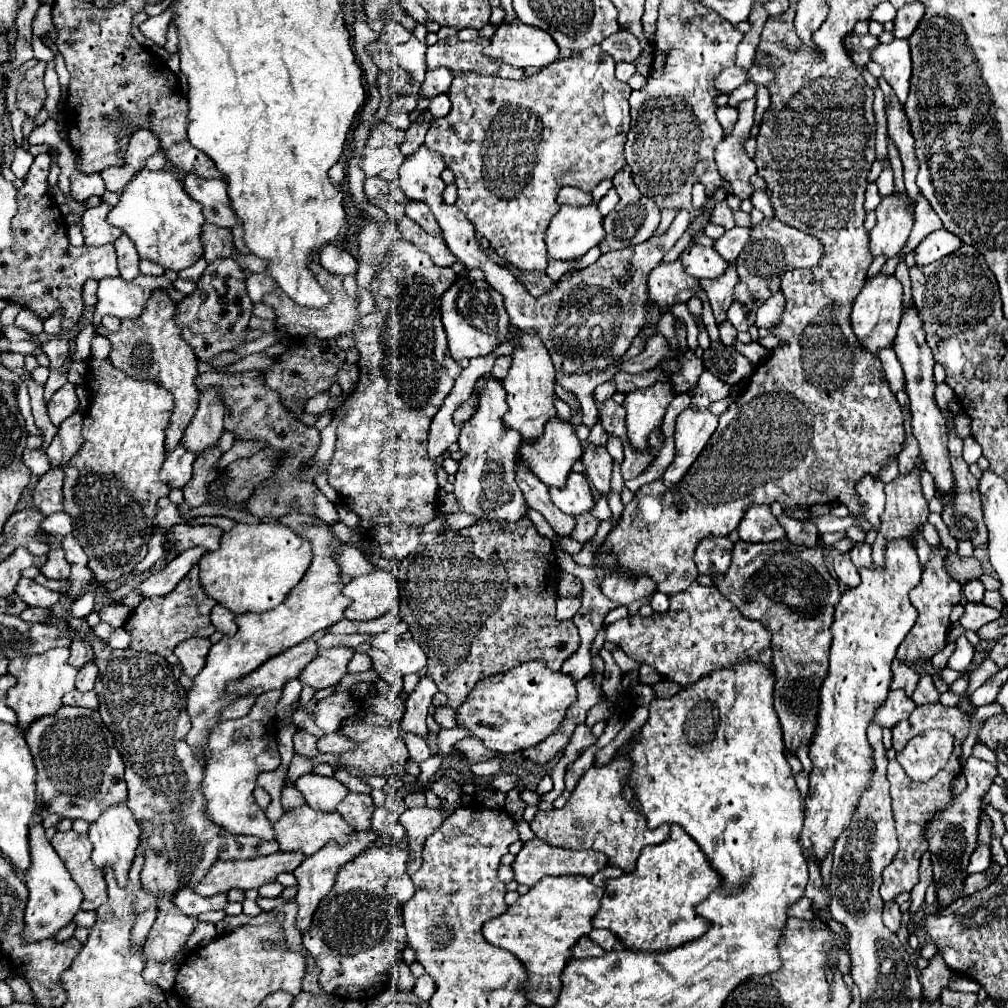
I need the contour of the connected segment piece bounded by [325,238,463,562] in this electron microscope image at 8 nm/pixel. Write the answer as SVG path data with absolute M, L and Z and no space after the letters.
M397 240L391 248L387 248L383 254L377 256L375 260L375 268L377 268L377 278L381 282L377 294L375 294L375 316L371 320L363 318L363 326L367 326L367 330L363 330L363 334L355 334L355 346L357 350L361 352L361 360L359 360L359 382L357 382L357 388L353 390L353 394L347 398L345 402L345 418L339 422L339 428L337 428L337 444L335 444L335 452L333 452L333 458L331 458L331 464L327 466L325 474L327 474L327 480L329 484L335 488L335 492L339 492L343 496L343 500L347 502L347 506L359 516L359 530L361 532L371 532L367 536L373 538L373 542L377 544L369 544L367 550L363 550L365 554L369 552L377 552L381 556L387 556L387 558L393 558L397 562L401 562L405 556L409 556L417 546L419 546L419 530L423 524L431 522L435 510L437 510L437 490L439 490L439 484L437 484L437 476L435 476L435 470L437 470L437 464L429 458L427 454L427 434L429 434L429 424L433 420L433 416L437 414L439 406L443 404L445 396L451 392L457 376L461 374L461 366L451 358L449 350L447 350L447 338L445 338L445 330L443 330L443 322L441 322L441 296L443 292L457 280L457 274L451 270L451 268L441 268L441 266L435 266L431 262L431 256L423 250L419 250L413 242L407 242L407 240Z

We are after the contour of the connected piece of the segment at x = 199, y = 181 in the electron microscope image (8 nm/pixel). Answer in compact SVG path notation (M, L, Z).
M187 174L185 180L185 192L203 204L203 216L207 222L215 226L231 228L235 226L235 214L231 214L231 204L227 196L227 182L223 178L201 178L197 174Z

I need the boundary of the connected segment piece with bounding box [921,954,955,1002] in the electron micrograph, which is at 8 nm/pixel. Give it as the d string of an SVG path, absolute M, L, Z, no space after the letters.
M939 954L933 956L929 960L929 966L925 970L921 970L921 984L923 984L925 998L929 1002L935 1002L941 996L941 990L949 986L949 978L953 974L955 972L947 970L947 964L943 962L943 958L939 958Z

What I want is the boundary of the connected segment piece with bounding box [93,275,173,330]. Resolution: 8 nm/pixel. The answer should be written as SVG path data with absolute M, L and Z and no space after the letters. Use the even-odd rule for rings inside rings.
M165 275L137 276L131 282L123 278L103 278L99 280L97 296L99 302L95 306L93 325L95 330L101 324L103 316L117 316L117 318L139 318L143 314L145 302L149 300L151 292L158 288L173 288L173 282Z

